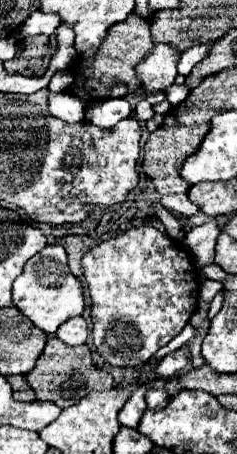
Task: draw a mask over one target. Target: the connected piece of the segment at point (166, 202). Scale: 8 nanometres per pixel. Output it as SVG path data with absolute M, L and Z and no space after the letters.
M166 194L160 198L160 204L170 210L170 212L178 212L184 216L192 216L198 212L198 208L188 200L186 194Z

